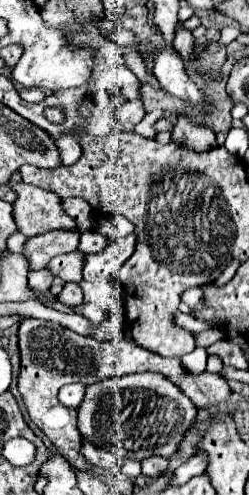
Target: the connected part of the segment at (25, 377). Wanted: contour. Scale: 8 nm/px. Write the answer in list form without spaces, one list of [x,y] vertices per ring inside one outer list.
[[[25,317],[19,325],[19,351],[21,351],[21,369],[19,369],[19,393],[25,401],[27,413],[31,417],[31,421],[51,439],[51,443],[59,449],[59,453],[69,461],[71,467],[75,469],[85,469],[85,471],[93,471],[93,465],[89,461],[85,461],[85,457],[81,457],[81,435],[77,431],[77,421],[69,421],[71,417],[67,417],[67,421],[53,421],[53,405],[57,399],[57,391],[67,385],[67,383],[81,383],[81,385],[93,385],[99,383],[103,379],[109,377],[117,377],[117,375],[127,375],[127,373],[139,373],[139,371],[159,371],[163,375],[167,375],[171,381],[175,381],[181,391],[197,405],[197,407],[217,407],[219,403],[227,401],[229,395],[233,393],[227,379],[221,375],[211,375],[211,373],[201,373],[199,377],[189,377],[185,375],[185,369],[181,367],[179,359],[169,359],[169,357],[161,357],[159,353],[149,353],[149,349],[141,349],[135,343],[127,343],[127,341],[97,341],[91,337],[83,337],[73,333],[67,327],[61,327],[59,323],[53,321],[43,321],[43,319],[33,319],[33,317]]]

